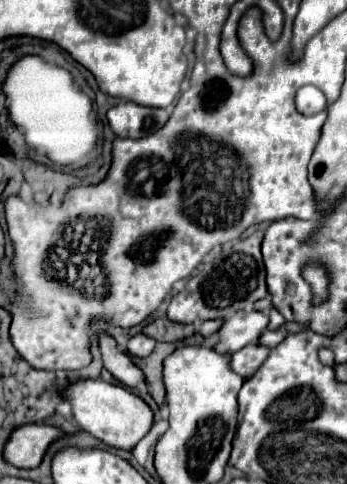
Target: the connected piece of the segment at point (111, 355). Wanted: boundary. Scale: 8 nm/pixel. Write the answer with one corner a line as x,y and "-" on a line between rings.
99,330
97,342
99,342
101,356
103,356
103,368
109,370
121,384
129,388
137,388
143,382
143,372
129,360
127,354
119,350
113,336
105,330

